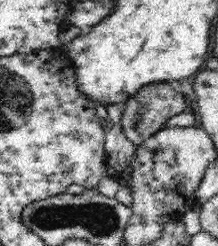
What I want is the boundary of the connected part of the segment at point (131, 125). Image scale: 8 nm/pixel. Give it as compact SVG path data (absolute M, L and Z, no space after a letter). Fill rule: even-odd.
M153 80L150 83L143 84L123 104L125 104L125 113L123 113L123 119L121 119L121 130L123 130L127 139L135 144L135 149L140 143L151 138L153 134L163 130L163 124L170 117L183 112L186 108L185 96L177 91L168 80Z

